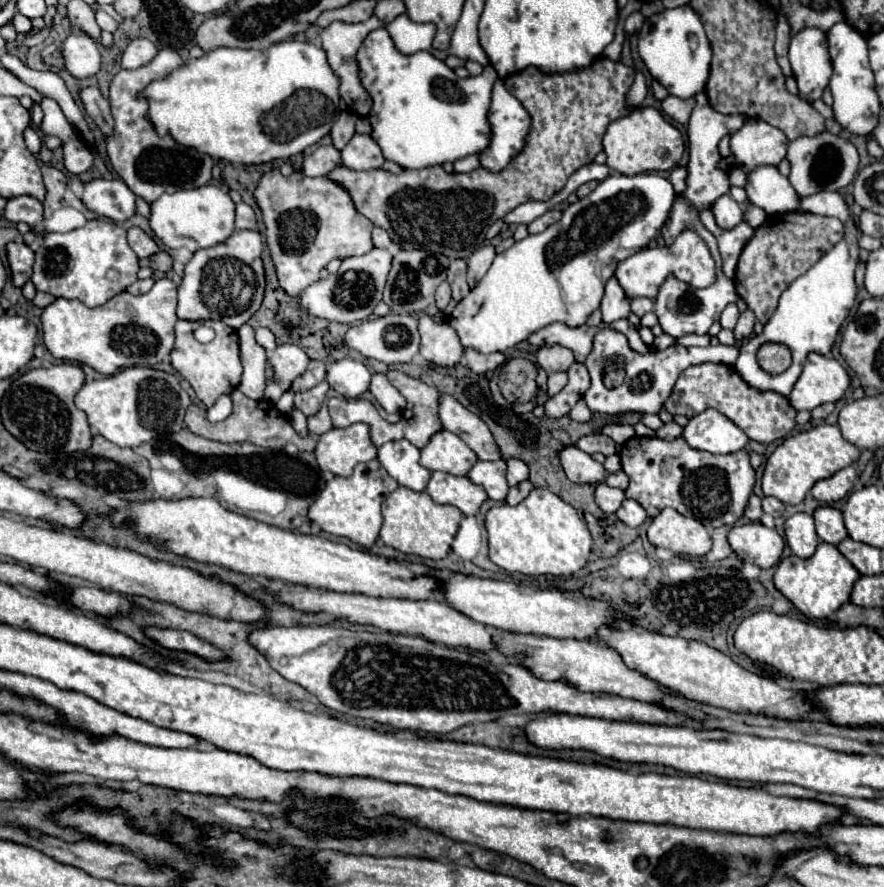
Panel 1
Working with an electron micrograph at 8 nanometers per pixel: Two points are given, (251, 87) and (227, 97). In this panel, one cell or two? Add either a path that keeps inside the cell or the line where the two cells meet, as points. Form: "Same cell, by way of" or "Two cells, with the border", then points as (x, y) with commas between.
Same cell, by way of (239, 93)

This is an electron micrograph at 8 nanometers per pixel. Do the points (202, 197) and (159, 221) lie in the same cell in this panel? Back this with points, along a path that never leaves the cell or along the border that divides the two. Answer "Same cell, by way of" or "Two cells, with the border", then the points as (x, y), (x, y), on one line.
Same cell, by way of (180, 212)

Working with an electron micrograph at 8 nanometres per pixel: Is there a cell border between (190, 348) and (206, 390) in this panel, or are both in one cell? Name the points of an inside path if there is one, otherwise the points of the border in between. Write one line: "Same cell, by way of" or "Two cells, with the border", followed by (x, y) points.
Same cell, by way of (204, 363)

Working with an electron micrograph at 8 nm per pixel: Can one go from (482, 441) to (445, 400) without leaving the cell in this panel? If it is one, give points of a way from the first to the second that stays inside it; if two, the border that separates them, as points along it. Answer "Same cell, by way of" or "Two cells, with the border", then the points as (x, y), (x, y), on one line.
Same cell, by way of (478, 435), (453, 420)

